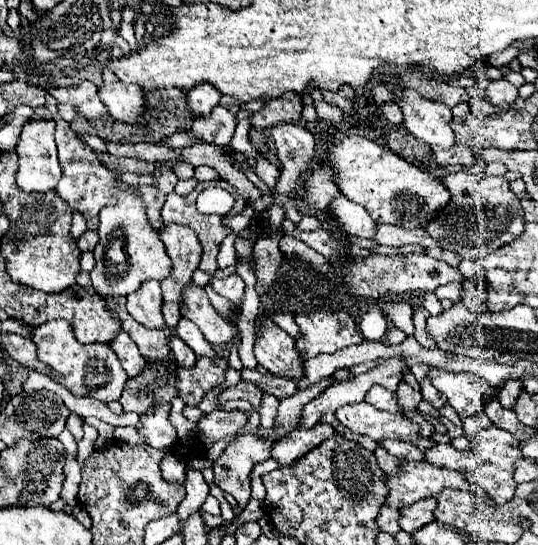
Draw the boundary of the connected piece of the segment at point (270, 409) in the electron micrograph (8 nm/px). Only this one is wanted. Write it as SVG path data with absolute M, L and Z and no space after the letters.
M265 394L265 396L261 398L259 416L261 416L261 426L263 426L263 428L271 428L271 426L273 426L273 420L275 420L275 414L277 414L277 406L279 406L279 400L277 400L275 396Z

